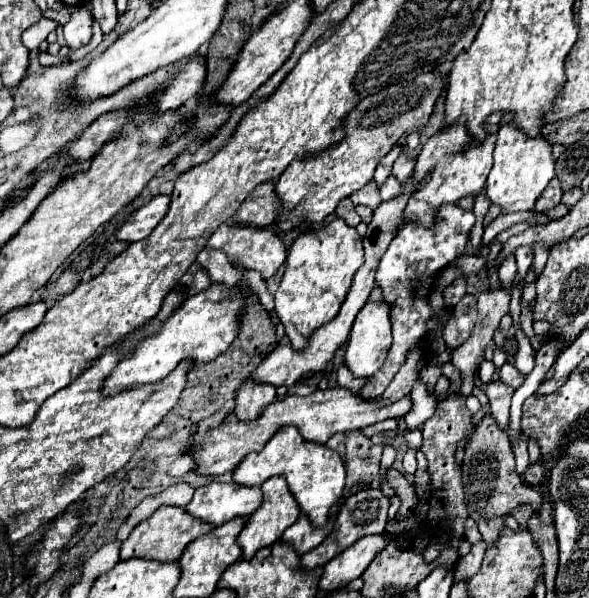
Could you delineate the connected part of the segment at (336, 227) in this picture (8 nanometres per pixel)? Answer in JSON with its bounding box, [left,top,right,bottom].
[275,218,363,350]

